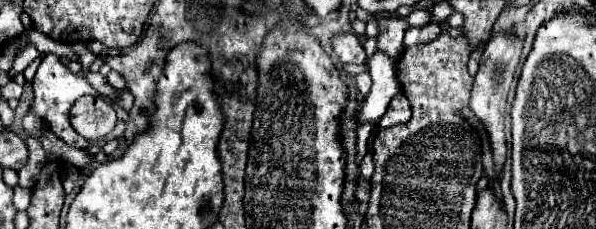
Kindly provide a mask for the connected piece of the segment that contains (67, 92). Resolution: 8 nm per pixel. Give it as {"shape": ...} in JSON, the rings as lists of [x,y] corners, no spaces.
{"shape":[[[46,54],[44,60],[42,60],[42,64],[40,64],[40,68],[38,68],[38,72],[36,72],[36,76],[34,76],[32,88],[34,88],[34,98],[32,98],[30,108],[32,108],[32,112],[38,118],[42,118],[46,122],[46,128],[50,132],[54,132],[60,140],[64,140],[66,144],[70,144],[74,148],[86,148],[86,146],[94,144],[94,142],[82,138],[80,134],[76,134],[76,130],[70,126],[70,120],[68,120],[68,112],[70,112],[72,104],[80,96],[84,96],[84,94],[92,94],[92,96],[98,94],[84,78],[72,74],[54,54]]]}

